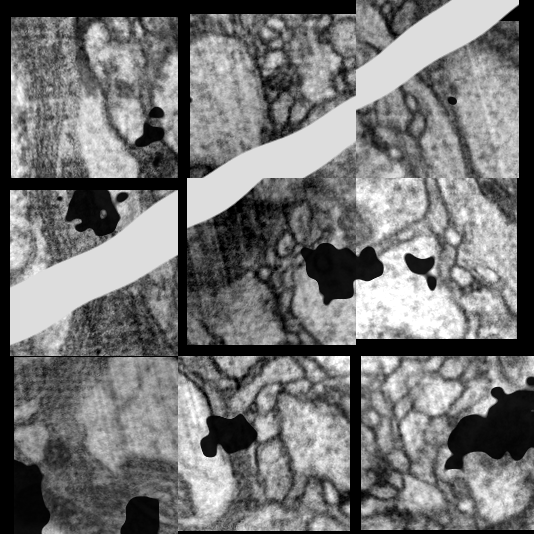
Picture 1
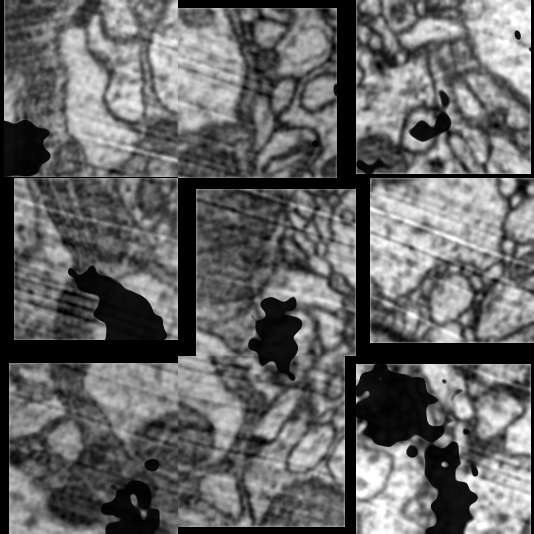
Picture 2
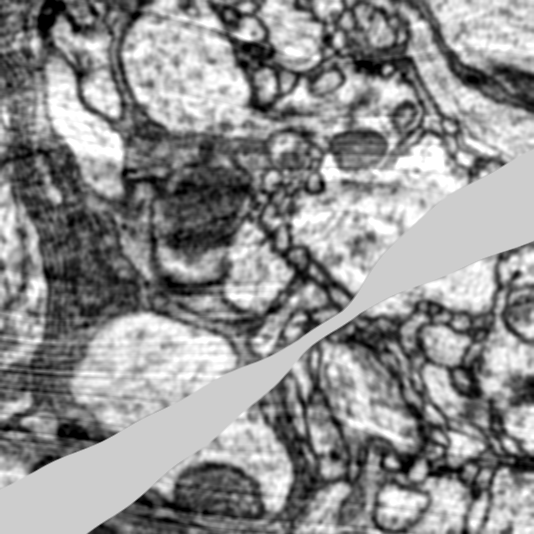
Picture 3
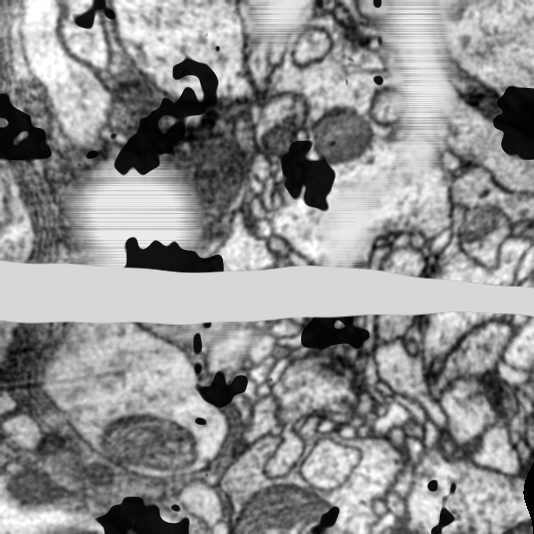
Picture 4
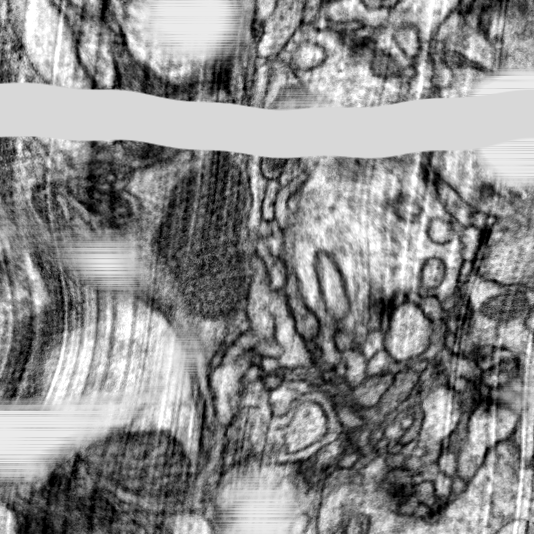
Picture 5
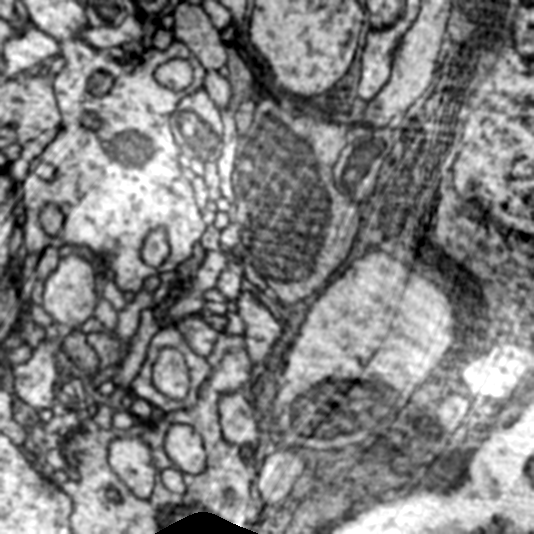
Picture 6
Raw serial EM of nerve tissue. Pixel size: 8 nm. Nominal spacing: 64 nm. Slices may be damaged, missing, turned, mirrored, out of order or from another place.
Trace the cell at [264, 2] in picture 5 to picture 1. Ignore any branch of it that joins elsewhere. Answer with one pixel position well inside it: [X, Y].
[274, 60]

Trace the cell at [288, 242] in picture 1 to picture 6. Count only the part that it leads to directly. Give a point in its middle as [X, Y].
[210, 175]

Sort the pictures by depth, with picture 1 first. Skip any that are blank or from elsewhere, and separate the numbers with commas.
1, 3, 4, 2, 6, 5

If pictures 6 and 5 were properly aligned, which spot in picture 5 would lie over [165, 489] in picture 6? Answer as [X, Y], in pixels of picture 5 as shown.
[306, 531]

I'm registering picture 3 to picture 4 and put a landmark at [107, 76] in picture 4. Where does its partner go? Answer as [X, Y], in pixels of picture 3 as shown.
[118, 124]

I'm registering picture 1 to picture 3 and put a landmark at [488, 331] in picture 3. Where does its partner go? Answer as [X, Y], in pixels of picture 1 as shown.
[479, 378]

